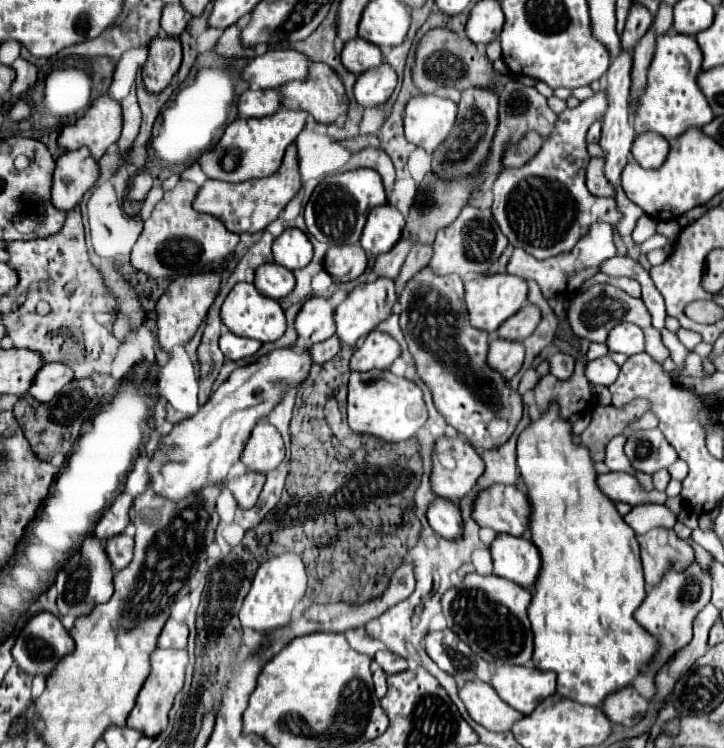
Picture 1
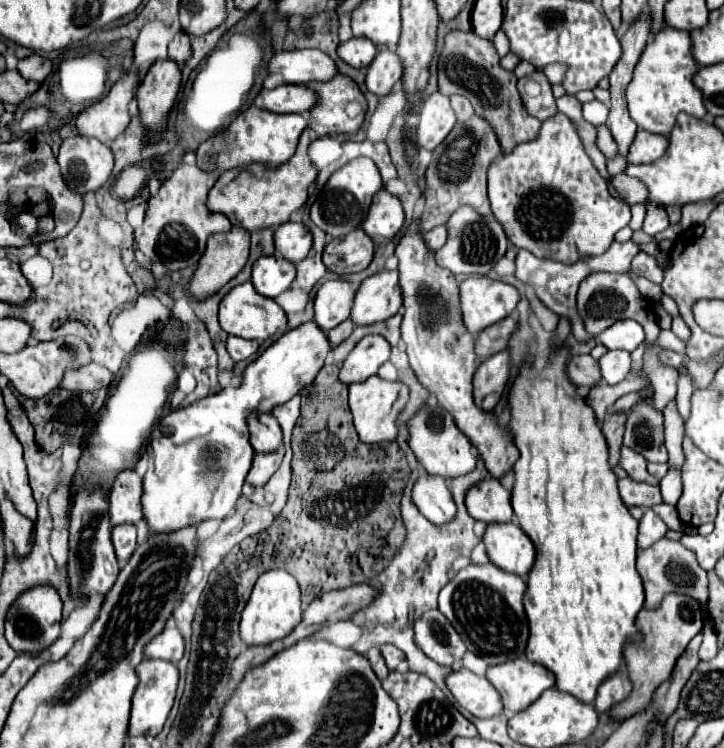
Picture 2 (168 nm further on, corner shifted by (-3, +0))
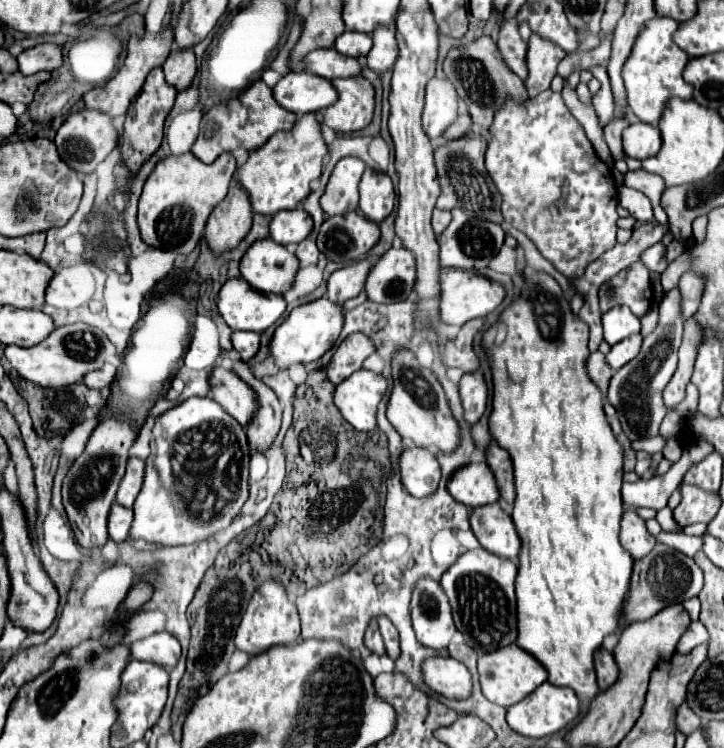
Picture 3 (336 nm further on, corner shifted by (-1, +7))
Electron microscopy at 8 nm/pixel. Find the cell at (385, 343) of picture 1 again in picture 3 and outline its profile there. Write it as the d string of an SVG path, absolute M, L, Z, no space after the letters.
M354 332L350 334L336 350L336 354L332 356L330 364L328 364L328 378L334 382L334 384L340 384L342 380L346 380L350 374L354 374L356 370L362 368L362 362L376 352L376 346L374 342L360 334L360 332Z

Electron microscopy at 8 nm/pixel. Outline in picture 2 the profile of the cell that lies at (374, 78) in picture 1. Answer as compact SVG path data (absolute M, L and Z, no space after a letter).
M382 49L378 51L376 59L368 65L366 85L376 95L388 95L392 91L392 85L400 81L400 77L402 77L400 57L390 49Z

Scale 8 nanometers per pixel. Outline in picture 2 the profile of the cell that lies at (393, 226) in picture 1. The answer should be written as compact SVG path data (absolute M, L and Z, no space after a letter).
M380 189L372 199L372 207L368 209L362 229L372 239L374 237L392 239L402 225L404 225L404 211L402 211L400 199L388 193L386 189Z

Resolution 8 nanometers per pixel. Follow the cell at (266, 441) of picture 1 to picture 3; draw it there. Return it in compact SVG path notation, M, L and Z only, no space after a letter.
M220 366L212 372L212 384L214 386L210 396L218 400L218 404L222 404L222 408L226 408L226 412L242 424L242 428L248 428L248 422L258 410L256 392L248 388L248 384L242 378L222 370Z

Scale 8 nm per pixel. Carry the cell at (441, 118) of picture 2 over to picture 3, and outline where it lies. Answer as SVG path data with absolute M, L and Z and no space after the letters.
M432 78L426 86L426 106L422 112L422 126L430 138L440 138L456 120L458 94L446 78Z

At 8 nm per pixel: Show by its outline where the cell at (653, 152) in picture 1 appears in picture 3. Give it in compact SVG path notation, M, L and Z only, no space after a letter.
M644 122L630 124L622 132L622 140L624 140L624 152L636 160L646 160L646 158L654 156L662 144L660 130L652 124L644 124Z

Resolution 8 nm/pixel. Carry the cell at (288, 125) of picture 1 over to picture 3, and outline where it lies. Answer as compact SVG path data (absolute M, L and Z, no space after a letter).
M254 82L238 98L228 104L214 106L200 122L200 136L192 146L192 154L204 164L212 164L224 150L234 152L236 148L254 150L266 144L266 140L276 132L288 132L296 122L296 114L278 106L272 96L272 90L262 82Z

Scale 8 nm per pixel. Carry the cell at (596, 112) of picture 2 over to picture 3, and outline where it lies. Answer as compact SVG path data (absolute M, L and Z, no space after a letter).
M568 84L564 86L562 96L564 96L564 102L566 102L568 110L572 112L572 116L582 124L582 128L584 128L588 140L592 142L596 154L600 156L600 160L610 166L612 154L608 150L608 144L604 142L604 128L602 128L602 124L598 120L598 114L594 110L594 106L592 104L582 104L580 98L574 94L574 90Z

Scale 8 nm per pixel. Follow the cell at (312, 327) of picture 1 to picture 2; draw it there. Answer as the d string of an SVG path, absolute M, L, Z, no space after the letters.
M326 281L314 299L314 321L318 327L314 321L308 321L286 331L246 367L238 389L226 387L160 419L146 446L150 457L144 475L142 513L150 535L172 533L202 521L228 517L236 507L254 457L248 441L248 411L272 411L314 381L330 351L330 341L324 331L334 329L350 317L354 293L348 281Z

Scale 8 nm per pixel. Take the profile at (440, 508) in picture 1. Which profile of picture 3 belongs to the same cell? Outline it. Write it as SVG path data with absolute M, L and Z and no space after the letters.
M406 446L400 456L400 474L404 488L416 496L424 498L436 492L440 482L440 464L434 452L426 448Z

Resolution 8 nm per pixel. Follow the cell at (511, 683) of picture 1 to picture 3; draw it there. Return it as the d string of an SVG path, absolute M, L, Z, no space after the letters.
M512 644L508 648L500 648L498 652L484 654L478 660L478 674L480 674L480 686L482 686L484 696L490 702L496 702L506 708L524 700L532 690L536 690L548 678L546 668L532 654L518 648L516 644Z

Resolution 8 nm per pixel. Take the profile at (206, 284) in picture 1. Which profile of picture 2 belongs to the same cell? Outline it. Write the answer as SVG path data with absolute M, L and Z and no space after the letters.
M232 225L232 229L226 233L210 235L206 251L198 263L198 269L192 277L192 281L186 287L186 291L190 291L196 299L204 299L208 295L214 295L224 283L228 283L236 273L240 273L240 269L244 267L244 263L248 259L248 251L250 251L250 233L244 231L242 227Z

